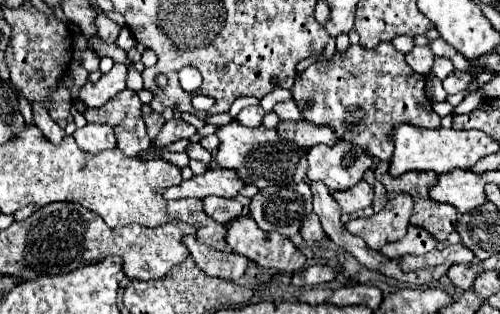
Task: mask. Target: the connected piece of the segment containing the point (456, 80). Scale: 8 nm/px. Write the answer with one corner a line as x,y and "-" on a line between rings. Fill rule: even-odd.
455,70
455,72
451,72
451,74
443,80
443,88
445,88
447,94
457,94
457,92
465,90
465,86
471,82
471,78
473,78
471,74
461,72
461,70

